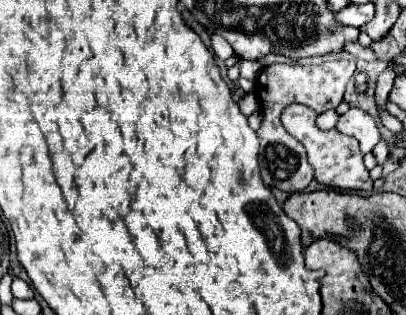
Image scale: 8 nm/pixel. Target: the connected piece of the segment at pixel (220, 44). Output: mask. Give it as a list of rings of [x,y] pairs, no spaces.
[[[214,34],[214,36],[212,36],[212,48],[214,48],[214,54],[216,54],[220,60],[226,60],[226,58],[234,56],[234,50],[232,50],[230,42],[224,40],[220,34]]]

